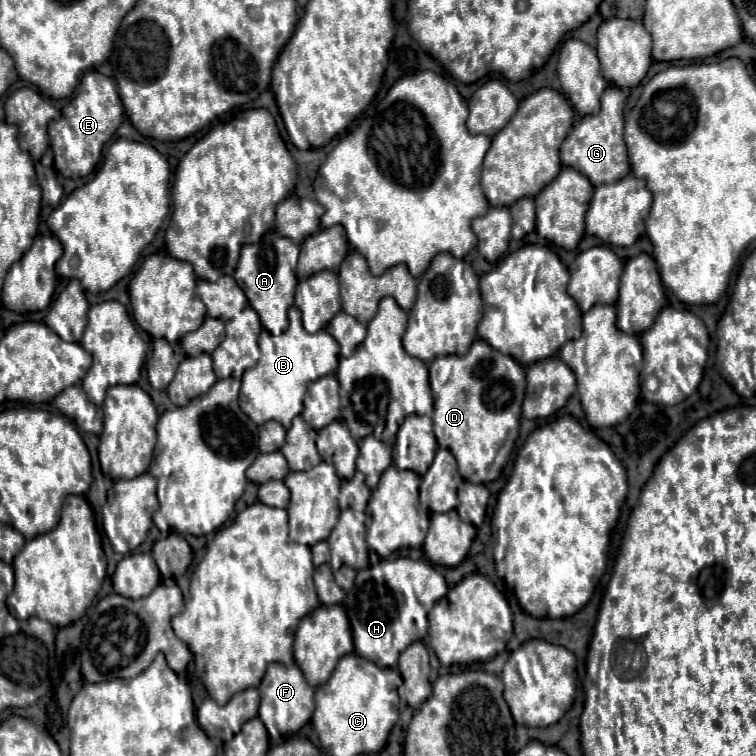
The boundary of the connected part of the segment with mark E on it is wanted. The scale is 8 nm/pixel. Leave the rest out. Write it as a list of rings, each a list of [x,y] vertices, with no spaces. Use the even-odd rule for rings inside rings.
[[[96,70],[88,72],[76,90],[76,96],[62,108],[62,118],[52,122],[48,128],[56,170],[66,178],[88,176],[100,162],[104,144],[112,138],[122,120],[124,106],[120,102],[114,78],[108,78]]]

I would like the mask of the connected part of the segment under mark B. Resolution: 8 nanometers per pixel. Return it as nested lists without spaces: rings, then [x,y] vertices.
[[[296,306],[288,310],[288,320],[290,326],[280,336],[268,334],[268,330],[260,332],[258,346],[262,358],[254,368],[246,370],[242,376],[240,408],[258,426],[268,420],[276,420],[288,430],[288,426],[292,426],[292,418],[298,416],[304,408],[302,400],[308,384],[326,374],[334,374],[338,366],[340,346],[336,346],[336,340],[326,330],[320,330],[316,334],[306,332],[302,326],[300,310],[296,310]]]

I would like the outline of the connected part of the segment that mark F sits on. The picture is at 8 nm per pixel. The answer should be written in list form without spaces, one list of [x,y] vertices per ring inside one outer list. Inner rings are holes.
[[[270,664],[266,676],[260,684],[260,720],[264,722],[270,738],[276,734],[286,736],[298,732],[310,718],[314,710],[314,688],[308,686],[298,666],[284,666],[284,664]]]

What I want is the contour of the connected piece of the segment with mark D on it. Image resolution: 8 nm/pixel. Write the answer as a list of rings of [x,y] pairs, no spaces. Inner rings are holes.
[[[476,340],[464,356],[440,356],[430,366],[430,386],[434,390],[434,434],[440,448],[454,454],[460,476],[474,484],[486,484],[500,476],[520,430],[520,402],[524,400],[524,370],[512,358],[494,350],[486,340]]]

